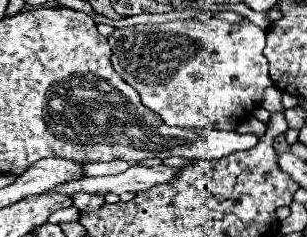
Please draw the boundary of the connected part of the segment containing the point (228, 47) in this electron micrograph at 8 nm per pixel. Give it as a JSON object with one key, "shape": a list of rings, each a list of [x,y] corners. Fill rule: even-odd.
{"shape":[[[181,19],[161,25],[135,25],[117,27],[109,37],[113,69],[141,95],[141,103],[153,109],[167,125],[189,129],[225,129],[233,131],[233,119],[243,119],[261,105],[265,89],[271,83],[267,57],[263,55],[265,31],[255,23],[243,19],[241,23],[227,23],[209,19],[205,23]]]}

